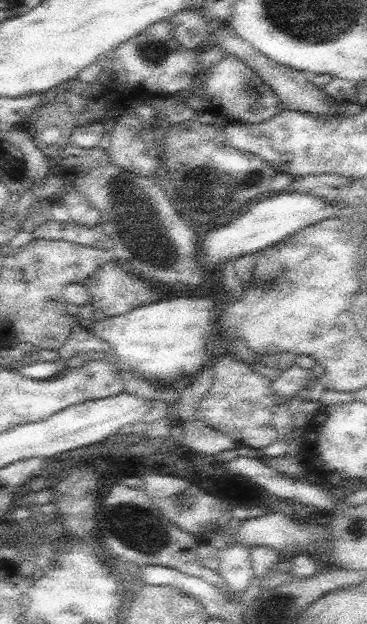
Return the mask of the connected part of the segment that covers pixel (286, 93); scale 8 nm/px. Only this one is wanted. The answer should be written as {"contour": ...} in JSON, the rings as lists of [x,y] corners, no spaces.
{"contour":[[[222,21],[222,23],[223,27],[214,35],[216,45],[220,45],[226,52],[237,55],[242,61],[253,67],[262,76],[262,79],[272,86],[286,110],[314,113],[315,115],[321,115],[321,117],[339,114],[337,110],[339,105],[336,100],[330,94],[326,94],[324,88],[310,83],[309,79],[306,79],[304,71],[292,69],[292,67],[284,67],[284,65],[272,61],[270,57],[266,57],[266,55],[262,55],[260,51],[256,50],[251,43],[242,39],[228,21]]]}

